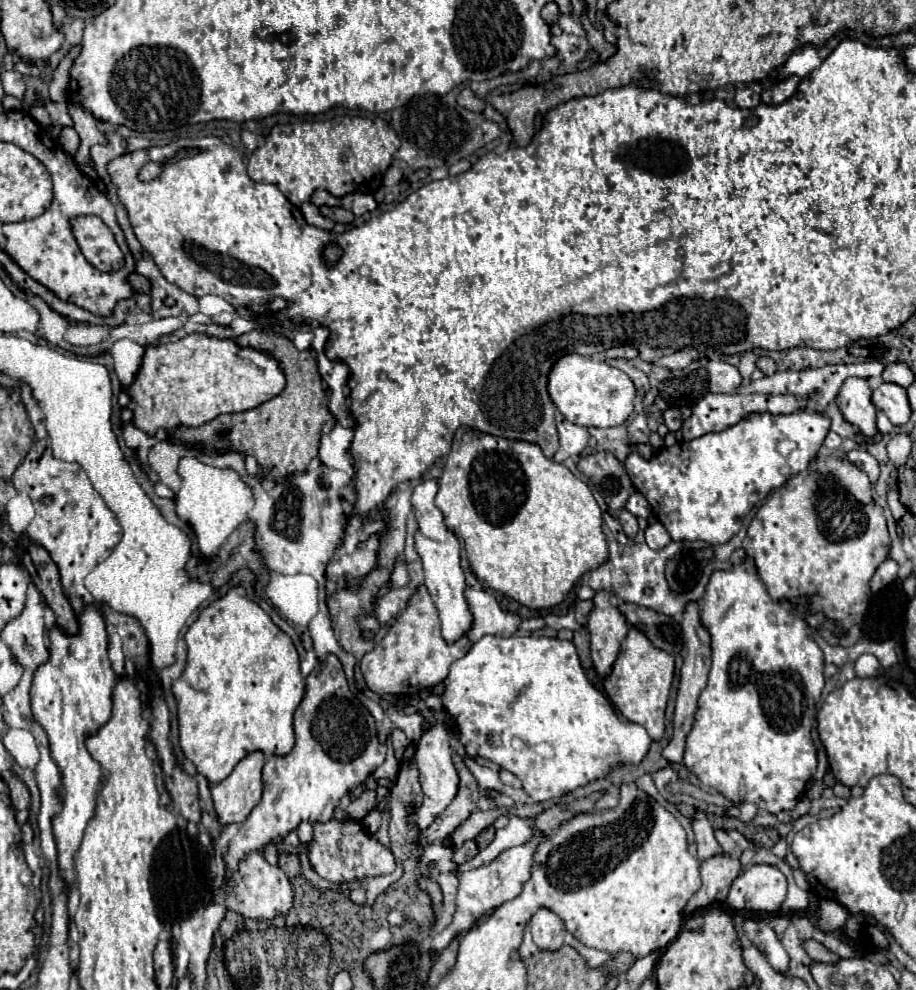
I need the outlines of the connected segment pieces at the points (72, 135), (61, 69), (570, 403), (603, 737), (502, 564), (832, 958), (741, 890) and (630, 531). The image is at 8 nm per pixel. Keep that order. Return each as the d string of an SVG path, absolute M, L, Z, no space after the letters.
M63 128L61 134L59 134L59 144L71 154L75 156L77 154L77 148L79 148L79 136L73 128Z
M75 44L71 46L69 54L59 62L59 66L55 68L53 72L53 80L49 84L49 98L53 102L65 102L65 90L67 90L67 84L69 84L69 68L73 64L73 60L79 56L81 52L81 46Z
M567 354L551 368L547 388L557 410L577 426L613 428L621 426L633 412L635 386L631 378L605 362L595 362L579 354Z
M483 636L479 642L475 642L471 646L471 650L461 660L455 660L451 664L449 676L445 680L445 694L441 696L441 700L443 700L443 706L447 708L447 712L451 716L455 716L457 728L459 728L459 740L465 746L465 750L469 752L469 756L487 758L487 760L495 762L499 768L505 768L505 770L513 772L517 778L521 778L525 792L535 802L545 802L549 798L563 796L563 794L567 794L567 792L571 792L571 790L575 790L579 786L589 784L591 780L603 778L603 776L609 774L611 766L617 766L617 764L639 764L648 753L652 743L652 739L641 724L623 722L623 720L619 720L615 716L609 700L587 680L573 642L559 640L559 638L545 638L545 636L541 636L541 638L535 638L535 636L523 636L523 638L521 636L509 636L509 638Z
M459 428L439 480L435 506L441 510L447 530L459 538L461 557L469 559L477 580L527 608L539 610L561 604L583 574L607 560L603 514L589 486L563 464L545 458L537 444Z
M803 942L803 950L817 962L837 962L839 956L829 952L825 946L821 946L819 942Z
M757 864L737 876L737 880L729 888L725 904L733 910L779 912L785 894L785 876L775 866Z
M623 510L621 516L619 516L619 522L621 522L623 532L627 534L627 538L635 538L635 534L637 534L637 518L631 512Z

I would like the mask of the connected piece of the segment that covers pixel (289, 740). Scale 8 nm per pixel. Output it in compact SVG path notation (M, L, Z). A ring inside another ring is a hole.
M233 588L229 590L221 600L213 602L211 606L207 606L205 610L201 610L199 618L195 620L195 624L187 630L185 634L185 642L187 642L187 648L189 648L189 654L187 654L187 666L185 666L185 672L181 674L179 680L173 682L173 694L177 698L177 720L179 720L179 746L185 754L187 760L191 760L197 768L199 774L203 774L209 784L219 784L223 782L231 772L233 768L239 764L239 760L243 760L247 754L259 750L263 752L265 756L287 756L295 744L295 734L293 734L293 712L295 708L299 706L299 702L303 700L305 696L305 678L301 676L299 672L299 656L297 656L297 650L291 642L291 638L281 632L273 622L271 618L255 604L251 602L247 596L245 596L245 590L243 588Z

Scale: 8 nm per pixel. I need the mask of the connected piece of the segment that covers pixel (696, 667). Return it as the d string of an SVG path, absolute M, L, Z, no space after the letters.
M691 602L685 610L685 618L683 618L683 640L685 640L685 664L681 668L681 682L679 682L679 690L677 690L677 702L675 702L675 716L673 716L673 738L671 742L663 748L663 758L669 764L683 764L683 752L685 752L685 738L691 732L691 726L695 722L695 712L697 712L697 698L701 694L701 690L707 686L707 674L711 668L711 636L709 632L703 628L701 620L699 620L699 606L697 602Z

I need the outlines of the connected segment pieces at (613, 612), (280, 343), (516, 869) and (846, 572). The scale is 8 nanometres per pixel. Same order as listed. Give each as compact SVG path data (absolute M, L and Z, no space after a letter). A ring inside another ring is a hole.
M599 592L593 602L595 608L589 616L589 636L591 636L591 658L597 674L601 678L607 678L607 672L611 672L611 664L617 660L621 640L627 636L627 620L623 614L611 606L609 592Z
M253 330L249 334L243 334L237 338L237 344L241 348L259 348L275 360L279 360L279 368L283 370L287 378L285 390L271 398L269 402L239 414L221 414L213 418L211 422L187 428L179 426L171 440L185 442L187 446L197 446L205 452L213 454L225 454L225 452L239 452L245 456L255 456L259 466L267 472L271 472L271 480L283 480L295 472L305 472L307 464L317 456L319 440L323 434L327 434L335 426L335 418L325 406L325 390L321 384L321 376L317 372L317 360L313 352L299 352L285 336L277 334L265 334L263 330Z
M539 832L533 834L533 838L527 844L521 844L517 848L511 848L503 854L499 854L493 862L483 864L475 870L463 872L459 874L459 894L457 894L457 912L453 922L439 932L433 942L431 942L431 950L433 952L441 952L445 950L455 938L465 936L471 928L475 928L475 924L479 924L481 918L485 918L489 912L493 912L495 908L499 908L503 902L513 900L515 896L519 896L519 892L523 890L523 884L529 880L531 874L531 864L533 864L533 852L539 844L539 838L543 838Z
M829 454L815 456L807 470L791 476L783 486L771 492L753 516L747 528L747 538L749 540L743 540L743 550L753 558L769 596L775 602L789 600L801 616L823 614L827 620L835 622L841 634L847 634L851 626L862 622L867 610L871 576L891 550L887 522L883 510L873 502L867 474L847 458Z

